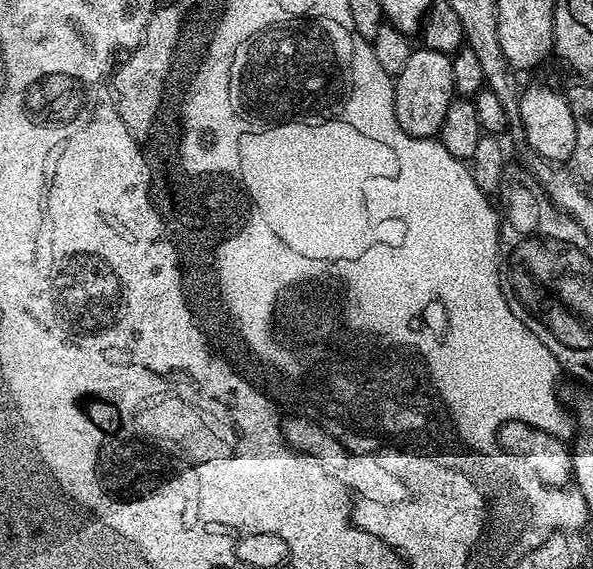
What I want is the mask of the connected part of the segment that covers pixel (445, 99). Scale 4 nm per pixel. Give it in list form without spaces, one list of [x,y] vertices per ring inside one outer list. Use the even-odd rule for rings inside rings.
[[[428,48],[414,49],[403,70],[395,76],[393,95],[395,96],[395,116],[403,128],[413,138],[437,138],[447,116],[447,108],[455,97],[452,66],[453,59],[443,52]]]

